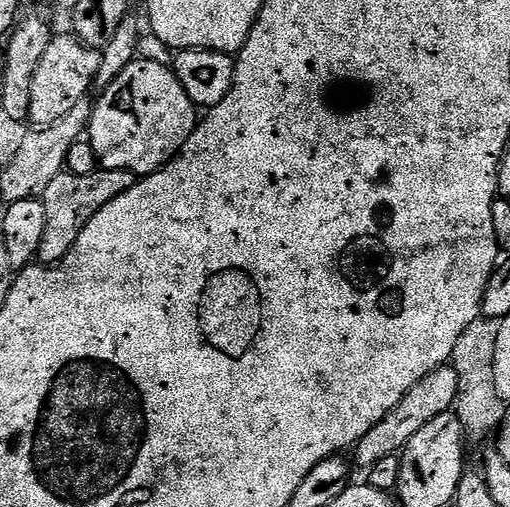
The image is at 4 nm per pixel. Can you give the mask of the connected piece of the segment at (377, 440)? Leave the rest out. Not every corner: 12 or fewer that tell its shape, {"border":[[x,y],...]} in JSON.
{"border":[[459,375],[419,379],[357,442],[356,464],[400,454],[431,419],[454,408]]}

